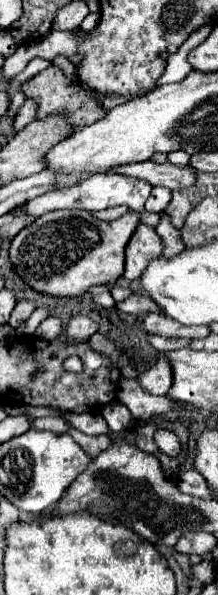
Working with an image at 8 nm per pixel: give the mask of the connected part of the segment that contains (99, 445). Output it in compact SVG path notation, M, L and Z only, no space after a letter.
M71 428L69 434L73 436L73 440L75 440L91 458L97 456L99 452L103 452L105 448L109 448L109 444L111 444L107 434L105 434L105 436L87 436L87 434L83 434L83 432L75 430L75 428Z

